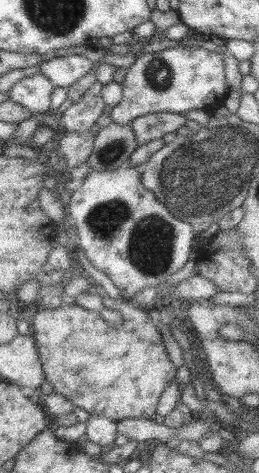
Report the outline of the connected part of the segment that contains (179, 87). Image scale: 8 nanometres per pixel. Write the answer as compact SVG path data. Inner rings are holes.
M181 45L135 57L125 69L120 87L121 102L110 112L111 121L119 125L130 124L133 118L149 113L184 114L194 109L202 110L221 103L229 90L220 54L202 47Z

